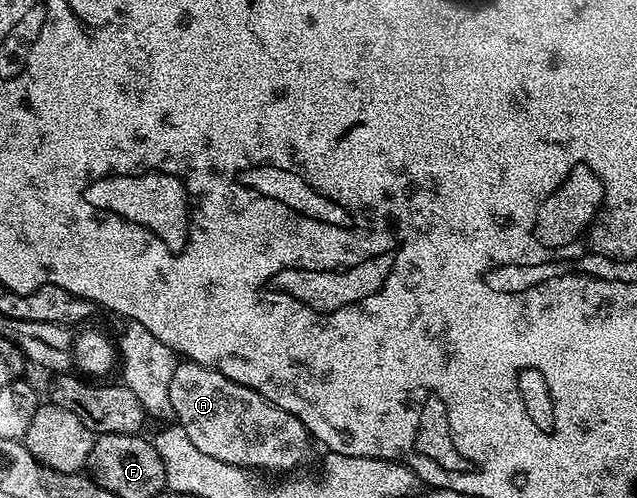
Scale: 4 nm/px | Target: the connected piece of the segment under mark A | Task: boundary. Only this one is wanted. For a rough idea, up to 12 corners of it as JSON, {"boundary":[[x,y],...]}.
{"boundary":[[180,361],[174,421],[225,464],[291,470],[313,439],[289,412]]}

